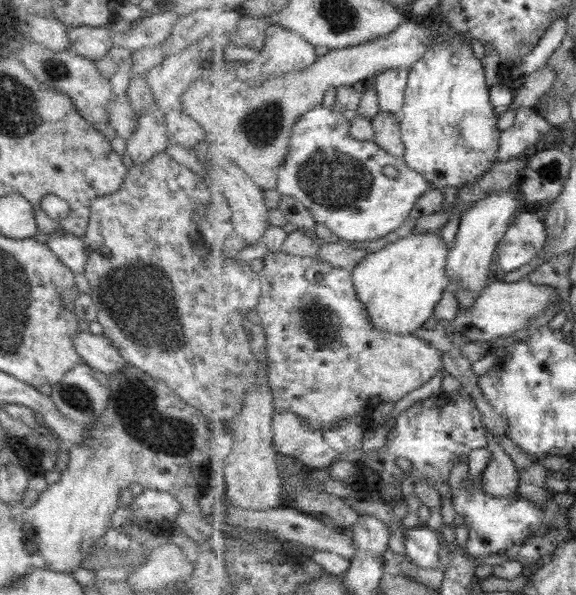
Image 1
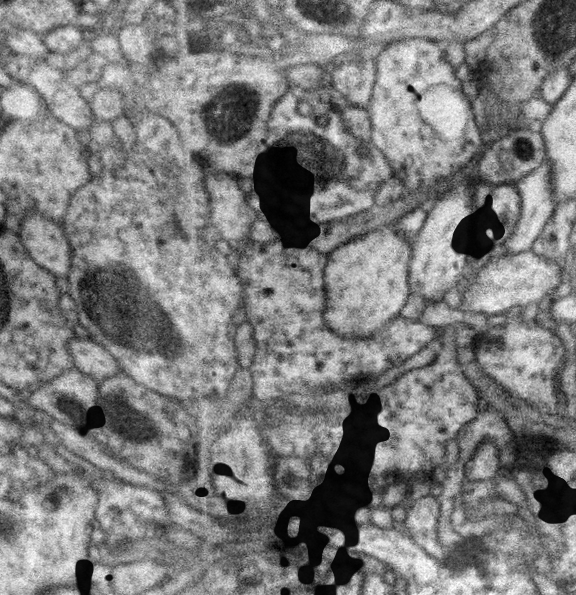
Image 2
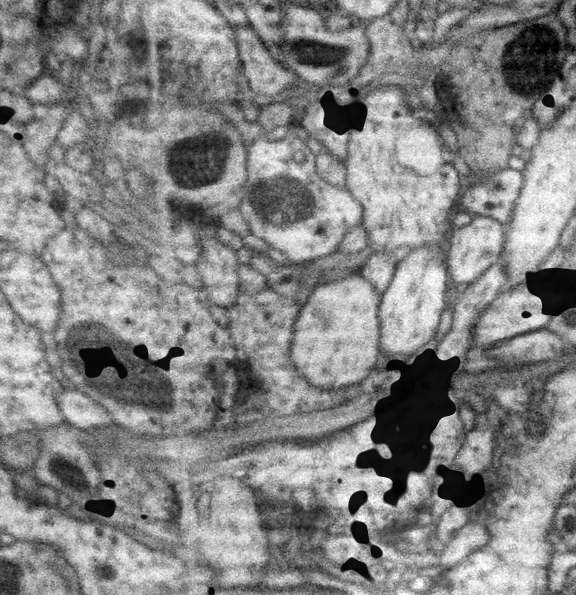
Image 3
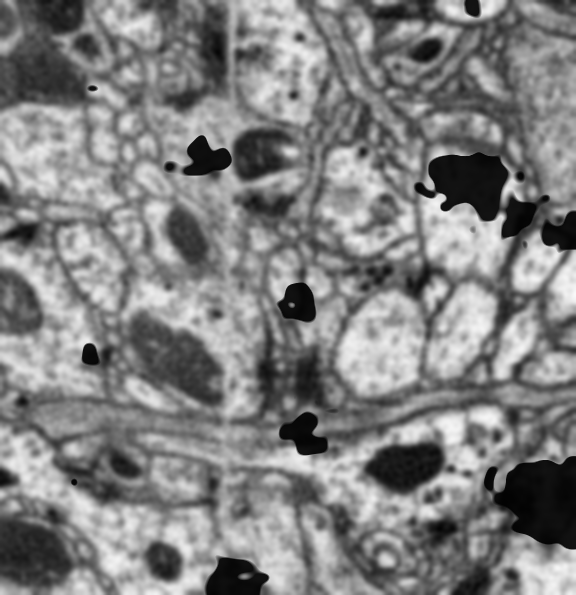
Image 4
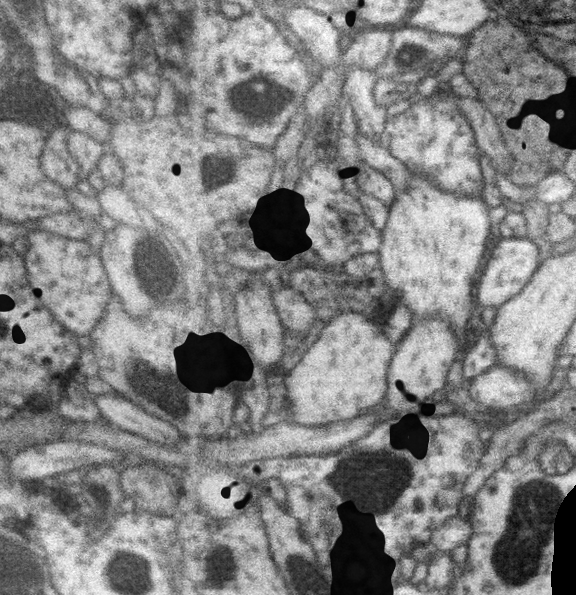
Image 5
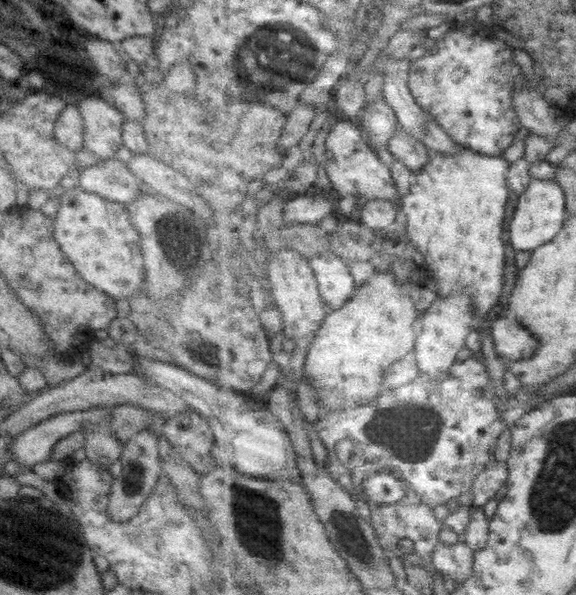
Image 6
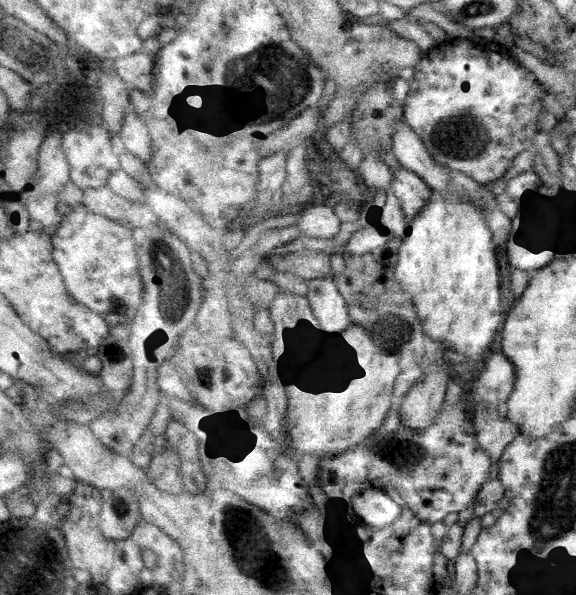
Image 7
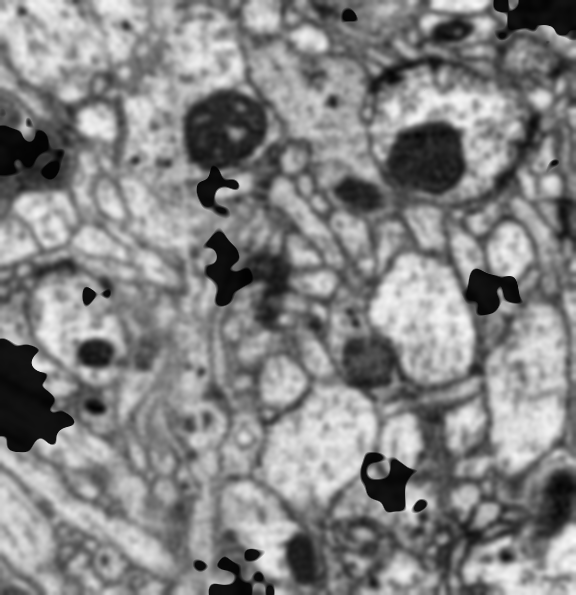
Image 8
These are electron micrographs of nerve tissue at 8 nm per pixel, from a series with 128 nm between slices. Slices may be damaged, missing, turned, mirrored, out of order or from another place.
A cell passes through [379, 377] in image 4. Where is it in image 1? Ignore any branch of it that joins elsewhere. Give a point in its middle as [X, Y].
[400, 285]

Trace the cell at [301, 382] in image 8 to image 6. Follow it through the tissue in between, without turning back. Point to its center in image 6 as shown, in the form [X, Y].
[296, 288]

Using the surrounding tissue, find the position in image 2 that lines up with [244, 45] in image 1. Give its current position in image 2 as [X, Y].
[209, 32]

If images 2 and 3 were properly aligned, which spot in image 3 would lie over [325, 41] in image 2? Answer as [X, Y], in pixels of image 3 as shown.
[296, 79]

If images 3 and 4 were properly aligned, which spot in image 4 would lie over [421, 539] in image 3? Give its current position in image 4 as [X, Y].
[455, 545]

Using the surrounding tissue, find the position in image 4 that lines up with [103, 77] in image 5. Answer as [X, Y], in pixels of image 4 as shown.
[136, 64]

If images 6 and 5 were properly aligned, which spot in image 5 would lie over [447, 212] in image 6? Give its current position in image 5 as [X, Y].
[419, 265]

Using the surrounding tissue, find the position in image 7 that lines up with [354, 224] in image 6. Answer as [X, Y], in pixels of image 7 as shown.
[348, 244]

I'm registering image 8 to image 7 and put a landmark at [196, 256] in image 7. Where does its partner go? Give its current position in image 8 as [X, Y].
[169, 299]

